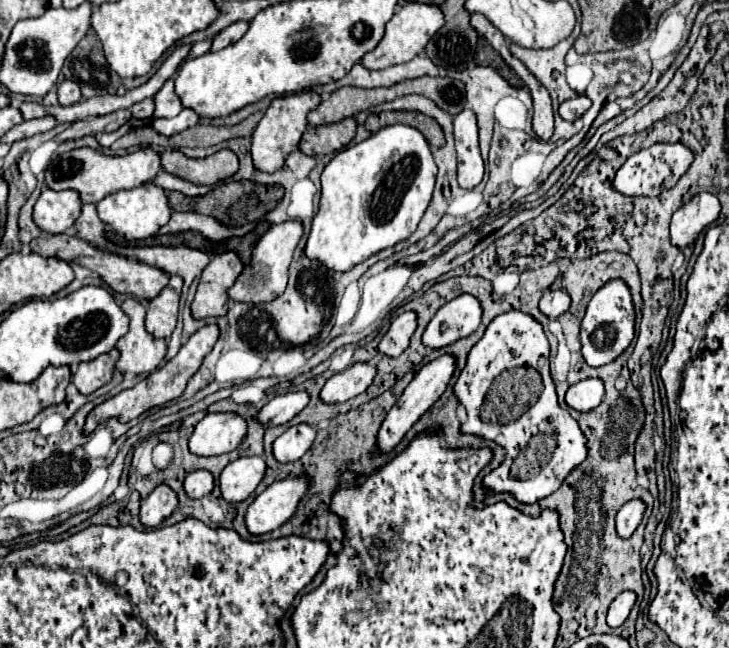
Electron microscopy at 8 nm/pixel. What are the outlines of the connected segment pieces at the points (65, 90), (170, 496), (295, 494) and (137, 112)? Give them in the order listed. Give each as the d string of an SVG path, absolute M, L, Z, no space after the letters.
M64 80L62 84L58 84L58 102L62 106L70 106L70 104L76 104L80 102L80 88L76 82L70 82L70 80Z
M166 484L156 486L146 500L140 506L140 522L148 528L156 528L164 518L168 518L174 508L176 508L178 500L172 488L168 488Z
M304 476L284 478L270 484L248 506L246 512L248 530L252 534L266 534L290 522L296 516L300 500L306 496L304 488L308 488L308 480L304 480Z
M146 98L138 104L134 104L130 110L132 110L134 118L150 118L150 116L154 116L154 100Z

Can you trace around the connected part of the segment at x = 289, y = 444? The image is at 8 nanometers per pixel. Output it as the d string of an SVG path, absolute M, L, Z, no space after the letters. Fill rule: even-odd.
M308 424L290 426L282 436L274 442L274 458L282 464L294 462L306 454L306 450L312 446L316 436L316 430Z

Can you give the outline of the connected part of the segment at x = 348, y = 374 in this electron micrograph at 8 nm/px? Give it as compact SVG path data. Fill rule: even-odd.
M358 362L350 368L346 368L344 372L338 372L332 378L328 378L320 392L320 400L324 400L326 404L346 402L346 400L362 394L372 384L374 376L376 376L374 364Z

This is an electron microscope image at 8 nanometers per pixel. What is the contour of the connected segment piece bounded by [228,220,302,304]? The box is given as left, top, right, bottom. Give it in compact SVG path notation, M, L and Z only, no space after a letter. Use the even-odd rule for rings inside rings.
M288 220L288 222L282 222L282 224L270 226L268 232L254 246L252 262L242 270L236 284L228 290L228 296L236 302L248 302L248 304L270 302L270 300L278 298L286 288L288 266L290 266L292 254L294 254L300 238L302 238L302 222L298 222L298 220Z

